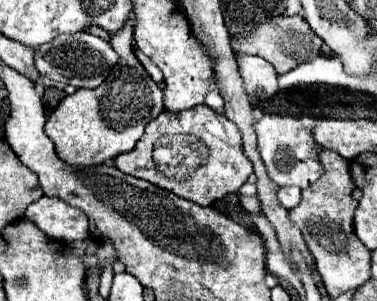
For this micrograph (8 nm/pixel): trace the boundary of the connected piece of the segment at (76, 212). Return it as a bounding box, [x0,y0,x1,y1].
[25,196,87,242]

